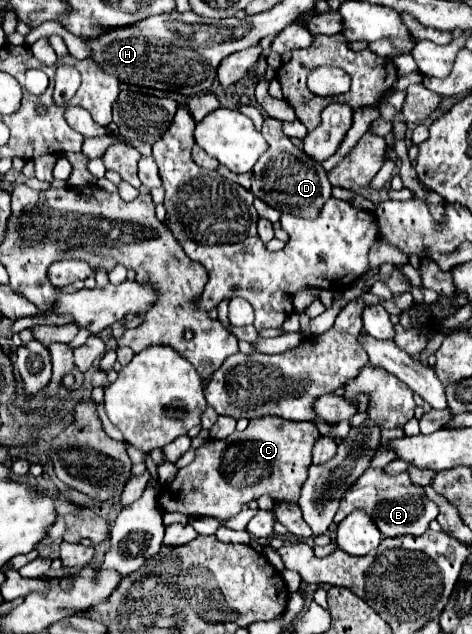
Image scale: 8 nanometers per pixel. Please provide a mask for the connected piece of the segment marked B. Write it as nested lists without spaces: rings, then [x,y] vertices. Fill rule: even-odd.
[[[372,468],[368,470],[352,488],[348,488],[348,492],[344,494],[344,498],[340,500],[340,508],[334,516],[334,522],[342,522],[350,512],[354,512],[356,508],[368,512],[368,516],[372,516],[372,520],[376,520],[376,526],[380,528],[380,534],[384,538],[396,538],[396,536],[422,536],[430,522],[436,520],[438,516],[438,506],[426,498],[424,488],[414,484],[408,476],[408,472],[390,476],[386,474],[382,468]],[[394,486],[412,486],[408,490],[408,494],[394,494]]]

